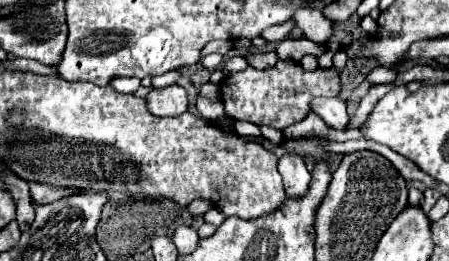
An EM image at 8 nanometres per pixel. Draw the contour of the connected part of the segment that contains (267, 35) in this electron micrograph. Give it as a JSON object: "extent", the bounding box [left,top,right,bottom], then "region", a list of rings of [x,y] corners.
{"extent":[261,20,295,42],"region":[[[287,20],[287,22],[279,24],[279,26],[271,26],[271,28],[263,30],[261,36],[263,36],[265,40],[275,40],[275,42],[279,42],[279,40],[285,40],[285,38],[289,36],[289,32],[291,32],[293,26],[295,26],[295,22],[293,22],[293,20]]]}

